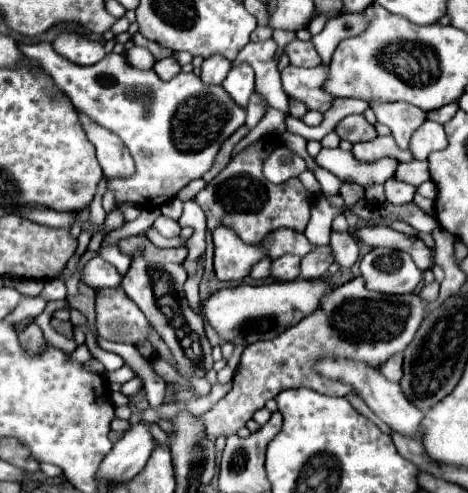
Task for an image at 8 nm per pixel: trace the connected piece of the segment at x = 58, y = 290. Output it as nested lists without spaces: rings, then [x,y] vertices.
[[[47,280],[43,292],[39,294],[39,298],[47,300],[47,302],[49,300],[65,300],[65,296],[67,296],[67,288],[61,280]]]

